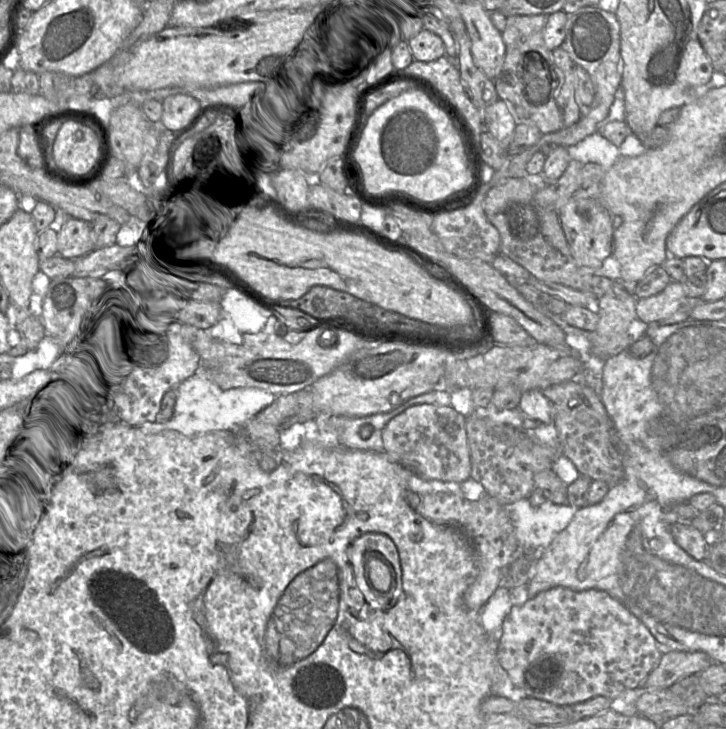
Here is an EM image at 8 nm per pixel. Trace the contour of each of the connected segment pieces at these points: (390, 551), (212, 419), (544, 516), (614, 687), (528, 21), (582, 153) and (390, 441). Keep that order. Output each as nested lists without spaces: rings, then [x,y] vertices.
[[[366,533],[358,538],[356,538],[348,547],[347,550],[347,564],[344,567],[343,570],[343,579],[344,579],[344,588],[345,592],[347,592],[347,589],[350,586],[354,586],[354,588],[357,588],[355,579],[354,577],[358,577],[362,583],[370,589],[374,588],[374,585],[369,577],[369,572],[368,572],[368,567],[367,567],[367,560],[372,558],[371,552],[373,551],[378,551],[381,553],[385,559],[387,559],[393,566],[395,573],[396,573],[396,589],[393,592],[393,597],[392,599],[392,604],[387,606],[386,609],[392,607],[395,605],[395,603],[398,601],[399,595],[401,593],[402,589],[402,568],[401,568],[401,563],[400,563],[400,558],[399,558],[399,553],[396,548],[396,545],[394,542],[391,540],[389,536],[387,536],[384,533]]]
[[[197,371],[177,388],[177,397],[171,418],[166,422],[142,422],[129,424],[147,434],[174,430],[193,437],[212,431],[230,430],[242,432],[244,425],[261,410],[272,404],[280,395],[257,388],[221,389],[216,383]]]
[[[525,498],[503,507],[514,526],[519,549],[534,549],[535,564],[552,540],[569,525],[578,509],[550,501],[533,506]]]
[[[555,586],[542,591],[535,597],[528,599],[524,604],[513,606],[503,622],[502,634],[498,644],[499,663],[508,674],[512,684],[522,690],[526,698],[544,700],[560,706],[573,706],[599,696],[613,701],[624,692],[641,686],[642,682],[658,666],[662,655],[662,649],[649,629],[610,594],[597,589],[574,591],[562,586]]]
[[[513,15],[506,19],[502,32],[505,44],[504,62],[494,78],[499,99],[504,100],[518,122],[535,125],[542,134],[562,129],[563,118],[557,105],[557,93],[563,77],[557,70],[553,54],[545,44],[544,28],[548,15]]]
[[[598,131],[584,138],[576,145],[567,147],[570,159],[581,163],[594,162],[609,169],[620,157],[618,147]]]
[[[414,405],[391,419],[382,431],[384,453],[425,480],[460,483],[471,473],[466,417],[449,406]]]

